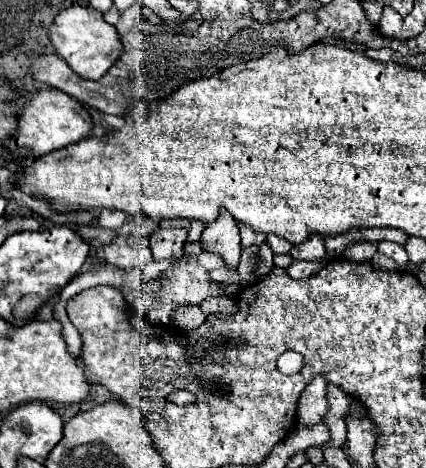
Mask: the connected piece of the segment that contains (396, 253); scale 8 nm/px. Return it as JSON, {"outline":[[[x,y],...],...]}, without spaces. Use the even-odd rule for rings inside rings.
{"outline":[[[379,242],[379,244],[377,244],[377,252],[393,258],[393,260],[397,262],[398,270],[405,270],[405,266],[407,266],[407,262],[409,262],[405,248],[399,246],[399,244],[395,244],[395,242]]]}

